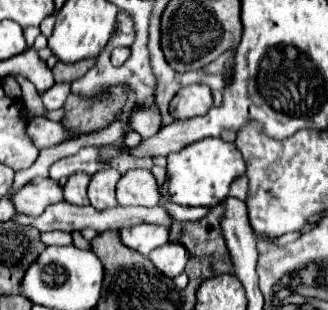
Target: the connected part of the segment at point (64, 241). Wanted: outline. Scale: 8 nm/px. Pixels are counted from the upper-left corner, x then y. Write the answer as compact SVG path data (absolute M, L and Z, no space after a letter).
M59 230L44 232L42 233L40 239L44 244L48 246L50 245L68 246L73 244L73 239L71 234Z

